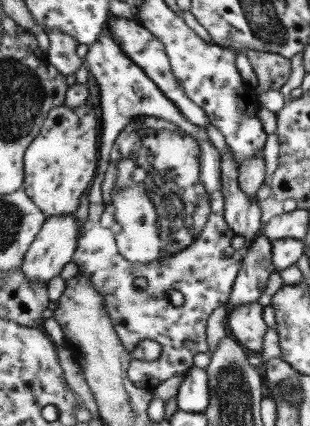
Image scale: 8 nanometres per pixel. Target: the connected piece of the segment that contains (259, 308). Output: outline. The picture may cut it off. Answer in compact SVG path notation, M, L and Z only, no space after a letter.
M256 302L239 305L227 315L228 330L238 343L252 352L262 352L264 335L268 333L268 325L262 313L264 313L263 306Z

